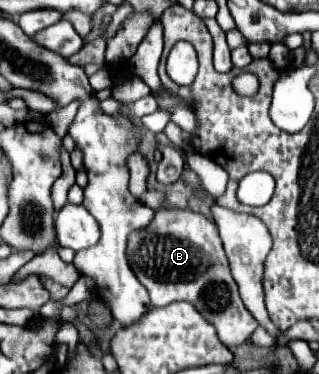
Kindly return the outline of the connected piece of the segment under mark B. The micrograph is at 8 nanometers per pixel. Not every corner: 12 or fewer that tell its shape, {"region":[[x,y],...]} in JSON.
{"region":[[159,209],[127,239],[151,305],[191,301],[227,347],[259,325],[217,225]]}

